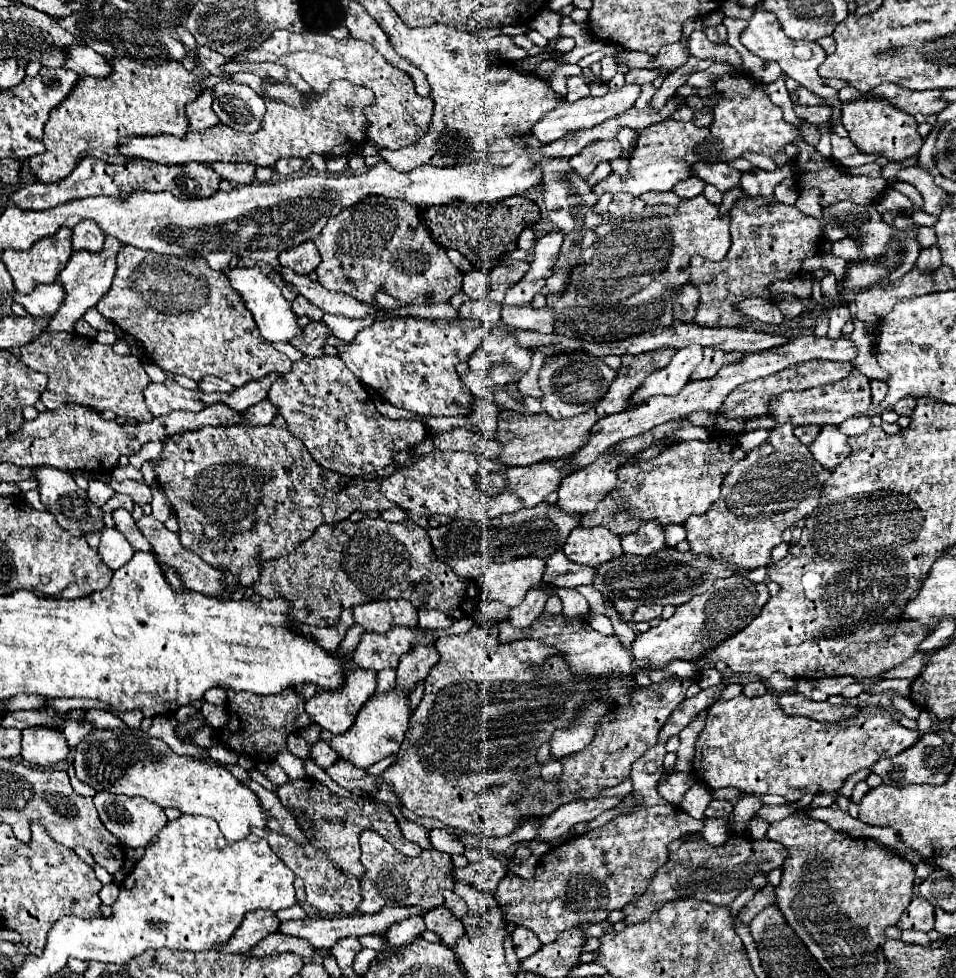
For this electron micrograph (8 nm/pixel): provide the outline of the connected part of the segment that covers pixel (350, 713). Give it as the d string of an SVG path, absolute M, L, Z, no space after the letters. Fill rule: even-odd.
M366 669L350 671L344 689L338 693L318 691L306 701L306 713L310 719L332 735L340 735L352 727L362 705L372 697L376 689L376 673Z

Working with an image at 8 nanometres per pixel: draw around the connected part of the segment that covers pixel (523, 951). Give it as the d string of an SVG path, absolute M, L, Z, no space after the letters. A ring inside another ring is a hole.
M514 927L512 939L514 939L514 949L516 949L518 959L526 959L542 947L540 939L530 929L524 929L524 927Z

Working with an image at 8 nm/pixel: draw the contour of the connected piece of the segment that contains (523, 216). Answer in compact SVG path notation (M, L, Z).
M508 197L496 205L468 205L464 201L454 201L452 205L436 205L428 207L422 217L438 245L444 249L460 251L474 269L490 271L506 253L512 251L518 235L540 221L540 209L526 197Z

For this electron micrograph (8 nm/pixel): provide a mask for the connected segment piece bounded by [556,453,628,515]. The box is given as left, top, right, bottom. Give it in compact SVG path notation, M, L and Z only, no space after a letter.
M600 455L596 463L570 473L558 491L556 507L564 513L586 515L612 491L616 485L616 469L628 457Z

